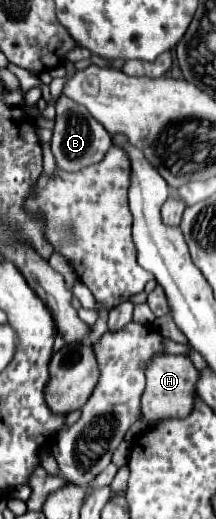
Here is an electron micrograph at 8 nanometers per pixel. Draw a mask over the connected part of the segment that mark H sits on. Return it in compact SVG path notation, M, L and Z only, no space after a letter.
M166 352L158 354L146 368L146 390L142 396L140 418L146 422L154 422L162 418L186 418L194 408L198 378L200 374L188 356L174 356Z

